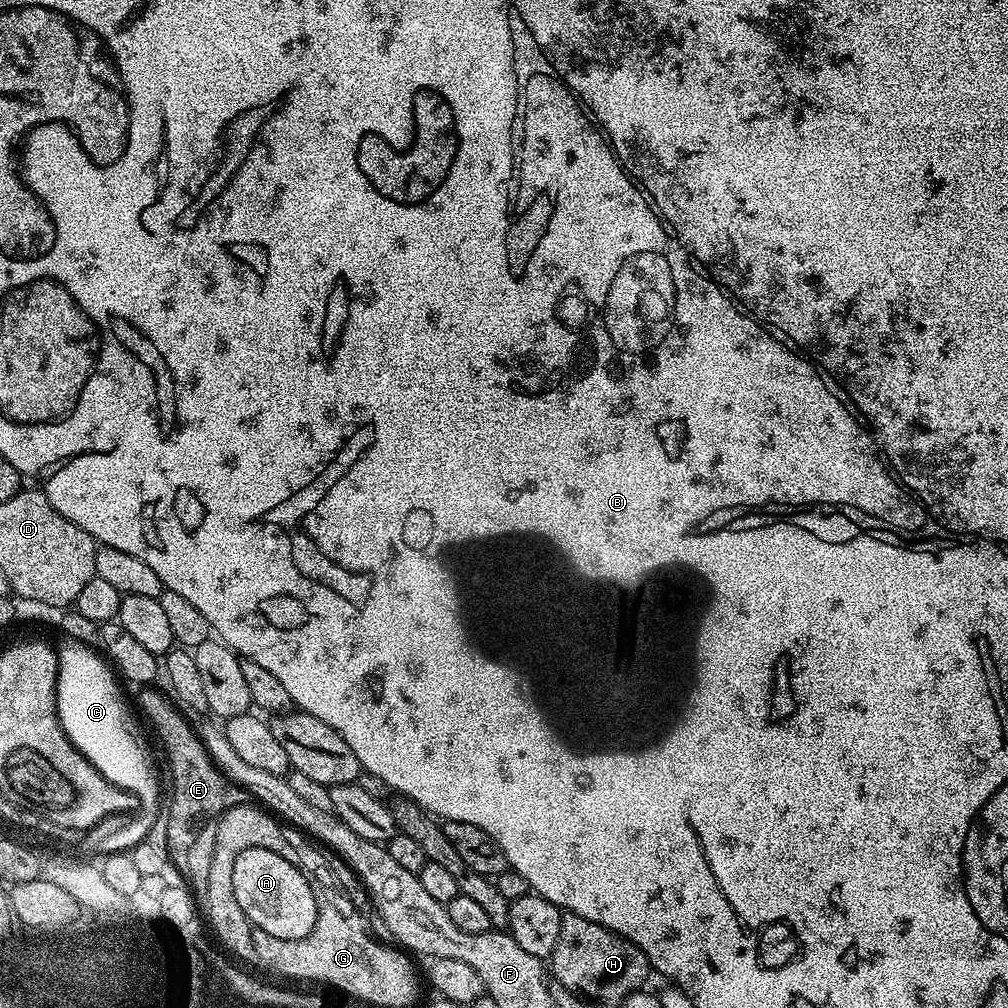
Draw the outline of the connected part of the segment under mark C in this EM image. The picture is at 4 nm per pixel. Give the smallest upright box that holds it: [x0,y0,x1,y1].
[56,642,158,808]

